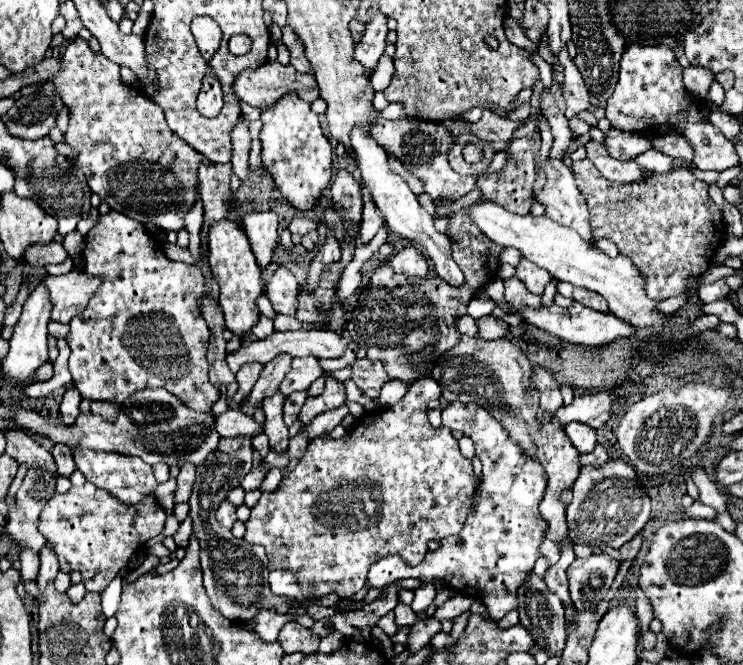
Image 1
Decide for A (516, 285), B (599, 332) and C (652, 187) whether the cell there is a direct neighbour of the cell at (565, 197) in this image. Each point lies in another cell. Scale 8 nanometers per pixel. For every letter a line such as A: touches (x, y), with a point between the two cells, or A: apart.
A: apart
B: apart
C: touches (584, 202)

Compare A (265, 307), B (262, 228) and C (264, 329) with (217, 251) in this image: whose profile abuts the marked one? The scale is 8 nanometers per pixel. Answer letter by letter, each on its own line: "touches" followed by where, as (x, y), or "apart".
A: touches (256, 303)
B: touches (250, 246)
C: touches (255, 323)

